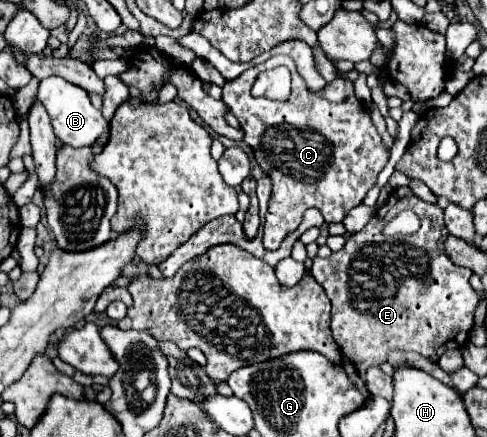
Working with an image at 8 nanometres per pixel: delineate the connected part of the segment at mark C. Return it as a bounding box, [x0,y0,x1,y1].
[223,55,389,251]

